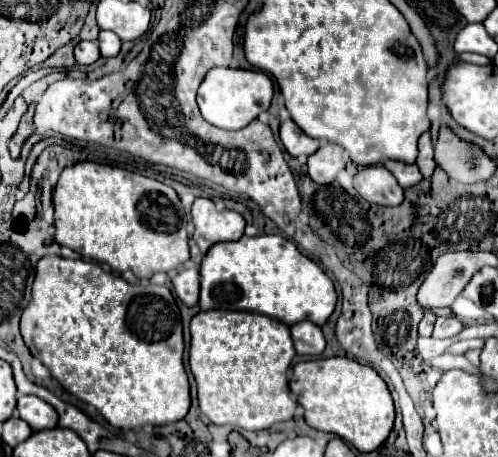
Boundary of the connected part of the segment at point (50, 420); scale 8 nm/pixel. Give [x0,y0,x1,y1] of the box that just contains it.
[17,395,57,431]

